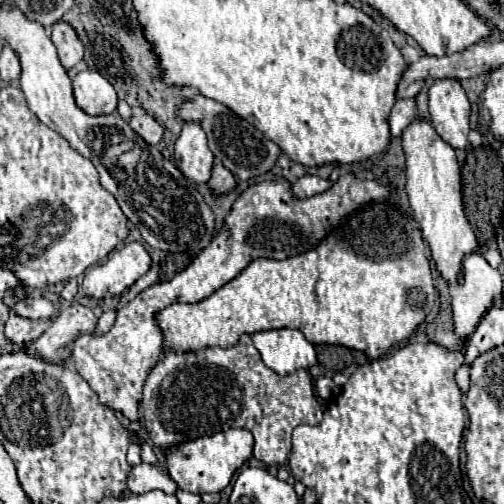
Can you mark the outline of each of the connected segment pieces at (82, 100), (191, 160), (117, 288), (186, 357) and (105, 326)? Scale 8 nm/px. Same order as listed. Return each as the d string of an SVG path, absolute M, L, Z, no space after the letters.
M81 70L73 78L73 96L75 104L91 116L113 114L117 108L115 88L95 70Z
M197 122L183 126L181 136L175 142L177 168L193 182L207 182L213 168L213 152L207 146L205 132Z
M139 242L125 244L123 248L111 252L109 260L95 264L85 272L83 292L91 298L101 300L107 292L109 296L119 296L131 288L141 276L151 268L151 258Z
M241 336L239 344L233 348L203 348L199 352L179 354L165 352L163 358L151 368L143 386L143 418L145 430L155 446L169 450L171 446L211 436L227 428L245 428L255 436L255 458L265 464L285 466L289 462L291 432L299 424L317 424L323 418L321 404L313 392L313 382L307 370L299 370L289 376L279 376L267 368L261 354L253 346L251 336Z
M105 312L101 318L99 318L99 324L97 324L97 328L95 328L95 336L101 336L101 334L107 334L109 330L111 330L111 326L113 326L113 322L115 322L115 312Z

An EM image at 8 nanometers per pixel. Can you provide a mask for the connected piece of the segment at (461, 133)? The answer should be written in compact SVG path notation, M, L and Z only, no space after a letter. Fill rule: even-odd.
M437 78L429 88L429 114L437 134L453 148L467 148L469 100L457 78Z

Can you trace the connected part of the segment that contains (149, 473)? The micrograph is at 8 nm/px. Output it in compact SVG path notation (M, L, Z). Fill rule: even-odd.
M143 462L131 468L127 484L133 494L145 494L149 490L165 490L167 494L173 494L177 490L175 482L167 474L163 474L157 466Z

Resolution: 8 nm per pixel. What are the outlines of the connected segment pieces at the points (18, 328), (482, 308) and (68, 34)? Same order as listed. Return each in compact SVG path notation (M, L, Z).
M11 312L5 324L5 336L17 346L25 346L33 342L35 338L39 338L49 326L51 326L51 318L49 320L29 320L29 318L23 318Z
M473 252L463 260L463 278L461 282L449 286L449 294L451 294L451 306L453 306L453 320L455 320L455 326L459 326L459 336L467 338L479 324L481 316L493 306L495 294L501 294L501 274L489 266L483 254Z
M57 22L53 24L53 32L51 32L51 40L57 48L57 56L59 62L63 64L65 70L81 64L83 60L83 44L77 38L75 30L67 24L67 22Z

